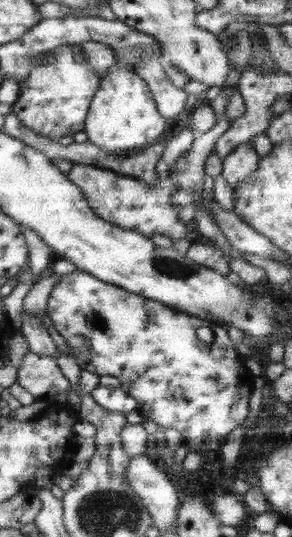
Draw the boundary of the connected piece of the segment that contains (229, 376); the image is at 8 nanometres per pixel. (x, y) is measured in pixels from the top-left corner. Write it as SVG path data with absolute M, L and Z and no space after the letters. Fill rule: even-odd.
M80 270L71 273L65 272L64 275L61 275L61 279L51 289L47 306L49 320L53 322L55 330L65 338L67 346L70 348L70 354L76 358L82 370L88 370L99 376L109 375L118 378L121 382L120 387L137 400L136 409L142 417L153 420L153 422L163 426L165 429L175 428L175 430L180 432L182 436L180 446L185 448L185 453L200 453L203 455L203 462L205 462L204 453L210 453L210 451L216 451L217 448L221 448L225 444L225 440L227 440L227 434L241 426L243 421L249 416L249 396L251 396L255 376L245 369L244 358L241 357L234 343L229 338L226 328L221 326L221 324L189 315L157 300L126 291L124 288L105 282L92 274ZM200 326L209 326L213 330L214 337L211 344L202 342L197 338L197 328Z

